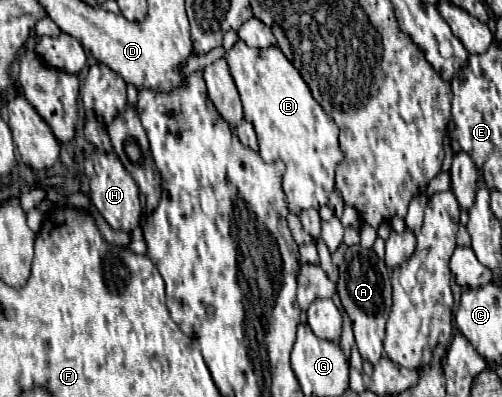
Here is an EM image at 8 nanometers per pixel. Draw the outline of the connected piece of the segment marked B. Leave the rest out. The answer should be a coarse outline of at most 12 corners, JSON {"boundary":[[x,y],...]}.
{"boundary":[[278,47],[224,59],[292,213],[320,209],[336,123]]}

